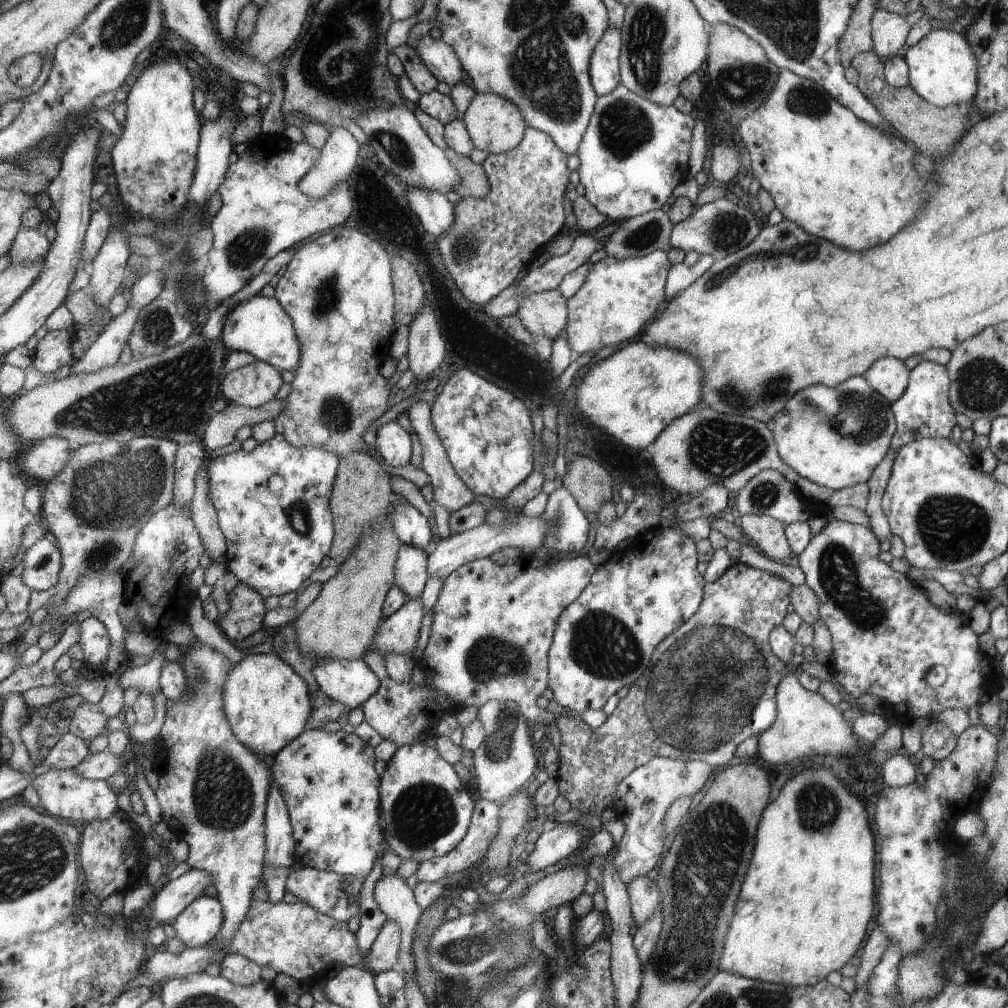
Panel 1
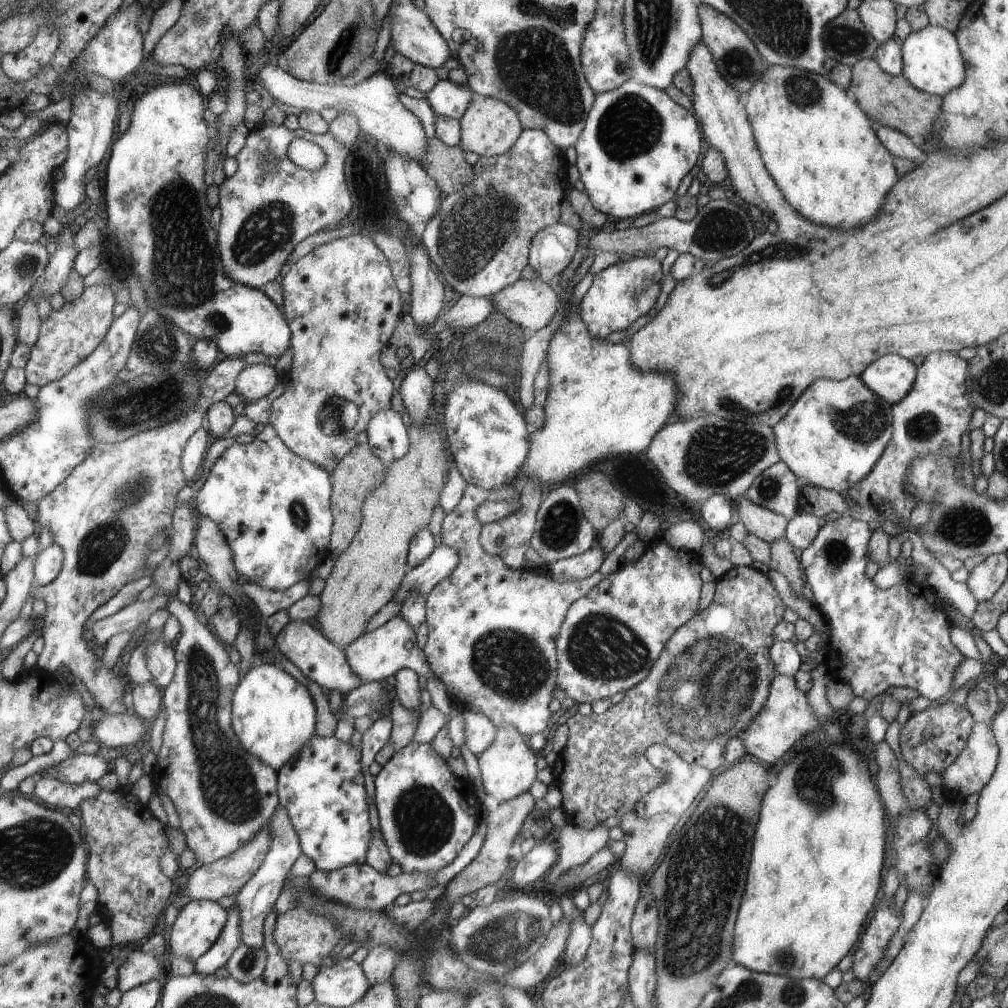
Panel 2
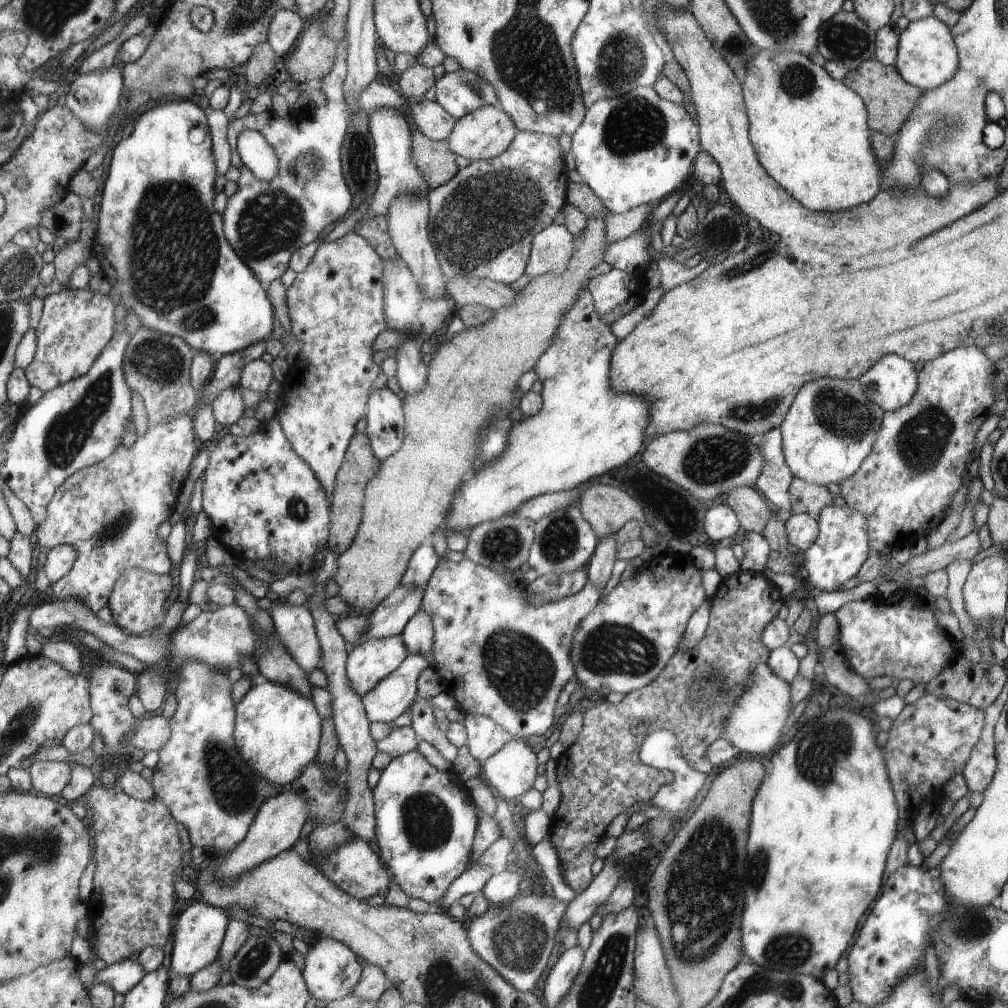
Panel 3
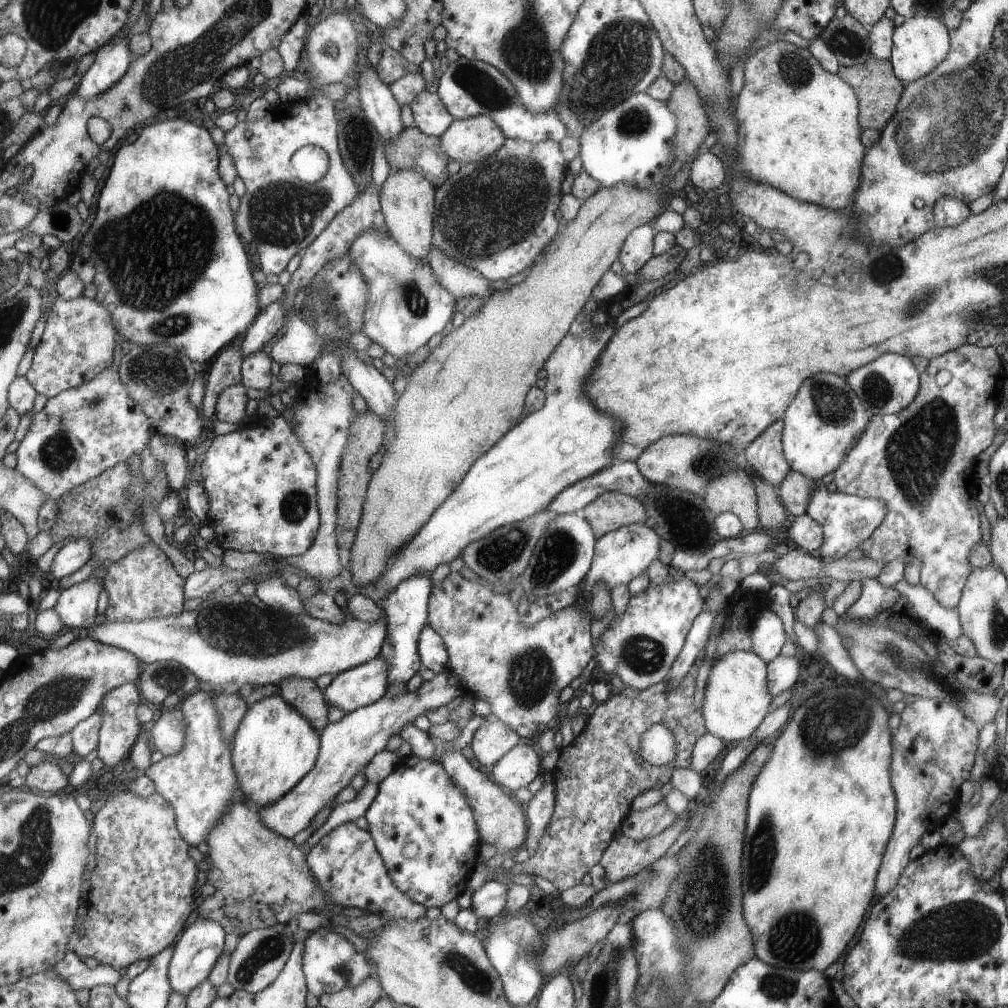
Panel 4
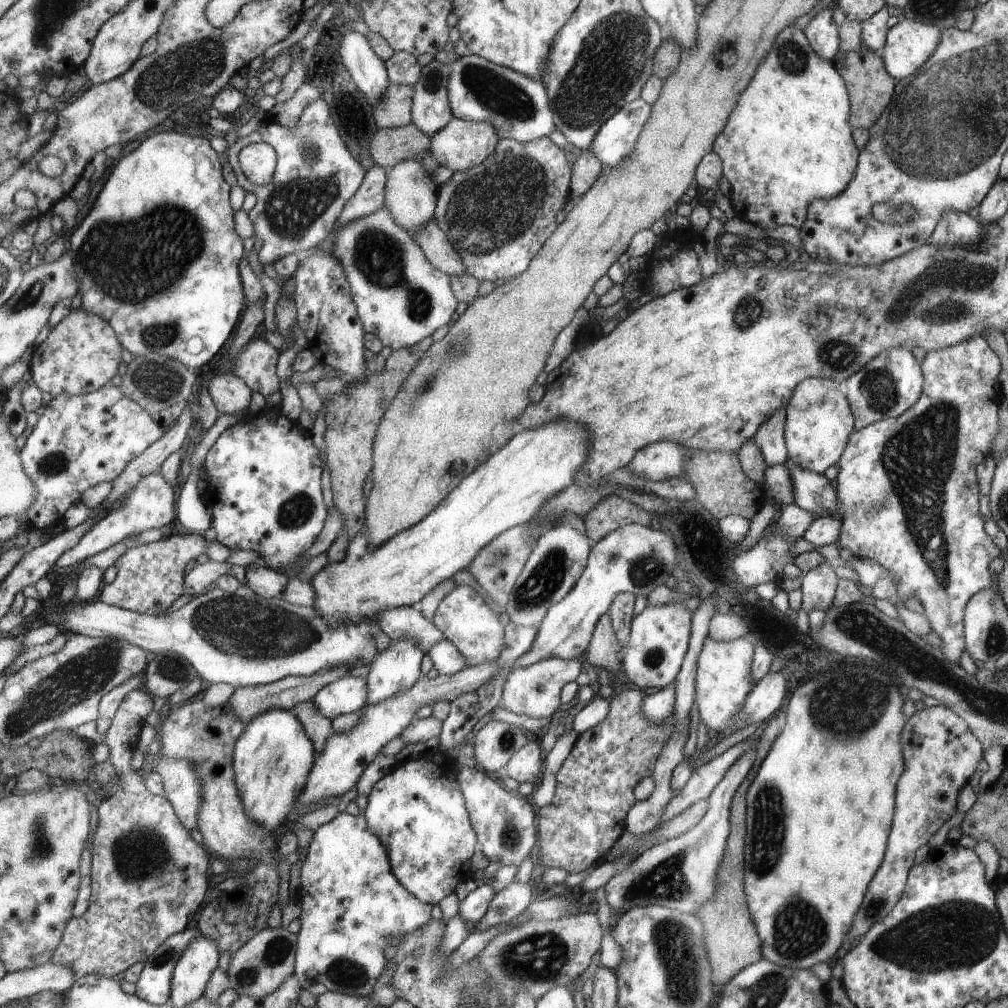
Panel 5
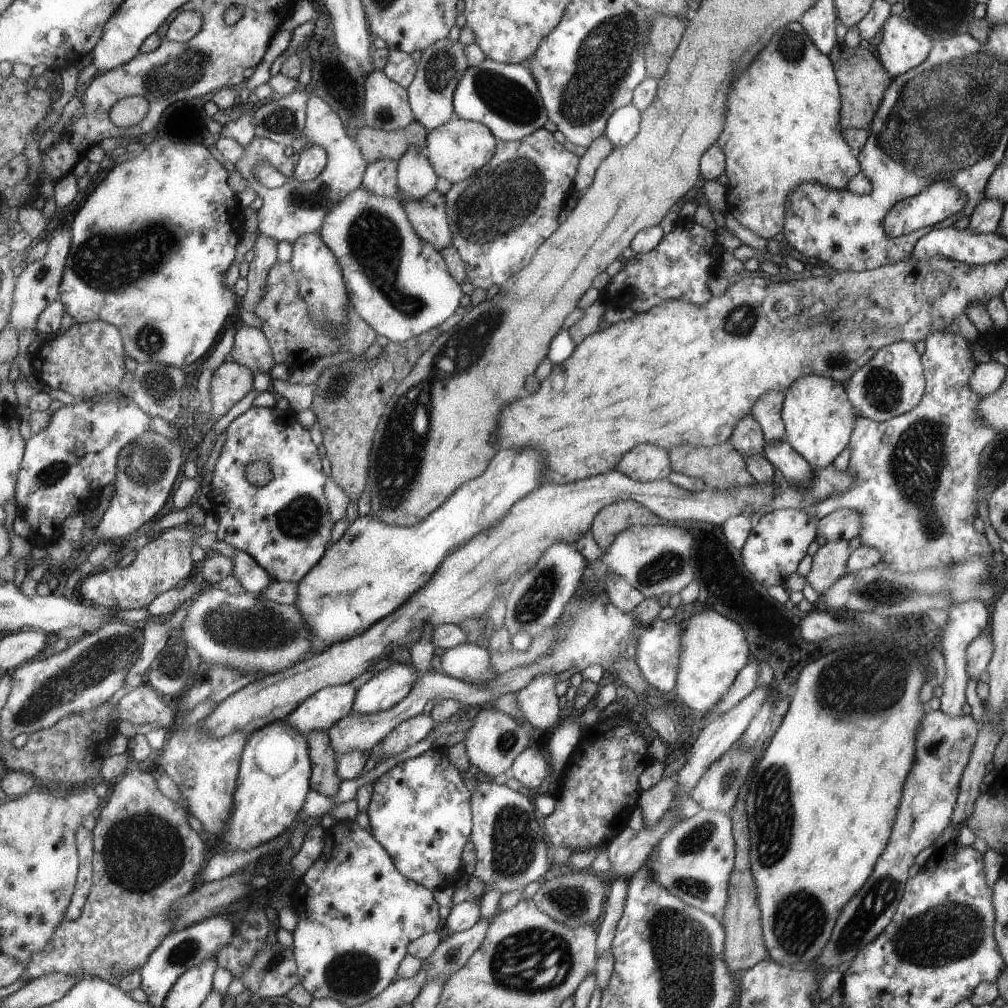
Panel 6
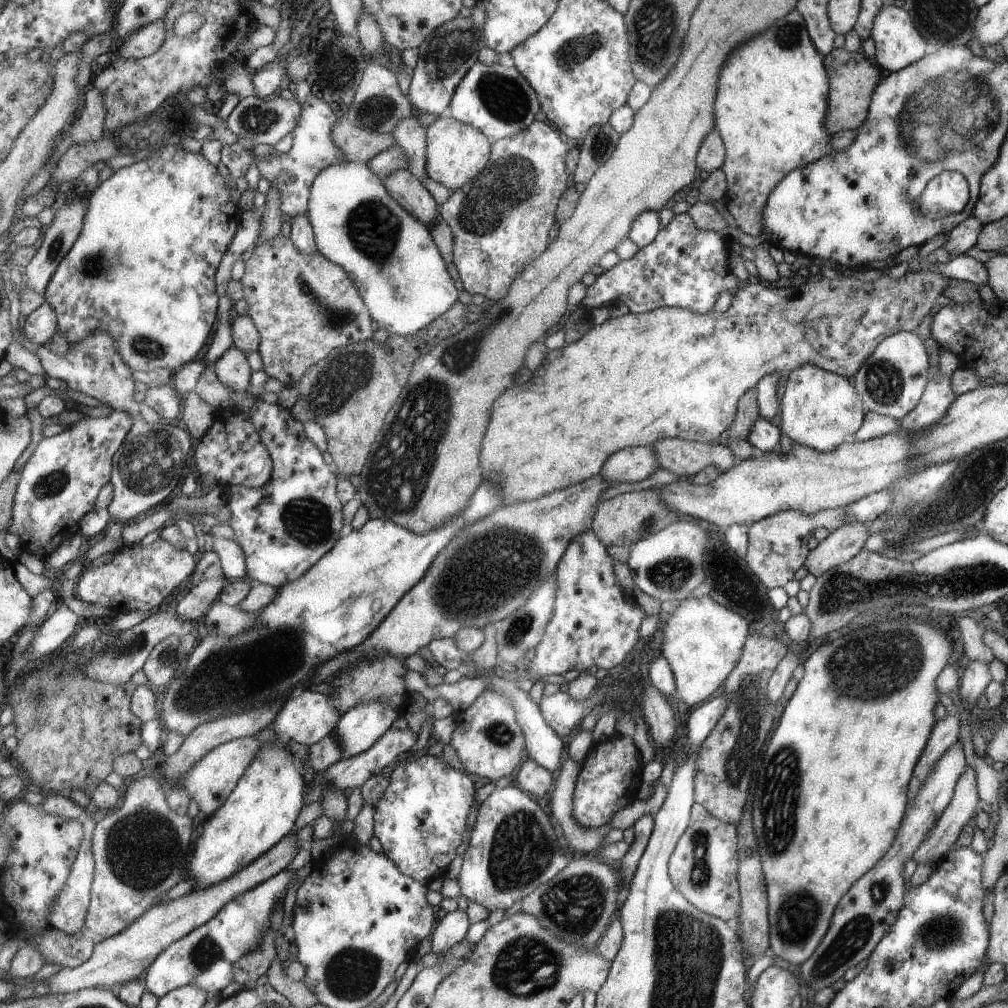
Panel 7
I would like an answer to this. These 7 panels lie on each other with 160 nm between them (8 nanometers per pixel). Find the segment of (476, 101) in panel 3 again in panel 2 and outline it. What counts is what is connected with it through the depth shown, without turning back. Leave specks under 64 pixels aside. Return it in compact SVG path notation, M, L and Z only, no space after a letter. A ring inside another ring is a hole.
M446 79L438 81L437 85L433 86L433 89L429 90L424 97L435 115L459 120L467 104L475 95L466 85L457 86L451 80Z

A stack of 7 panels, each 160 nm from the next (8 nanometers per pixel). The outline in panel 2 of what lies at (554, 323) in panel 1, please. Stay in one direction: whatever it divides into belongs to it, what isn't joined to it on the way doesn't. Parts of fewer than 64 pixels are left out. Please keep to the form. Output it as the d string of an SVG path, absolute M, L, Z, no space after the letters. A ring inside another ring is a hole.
M540 279L517 280L489 296L493 308L528 333L536 332L552 321L558 309L558 293Z

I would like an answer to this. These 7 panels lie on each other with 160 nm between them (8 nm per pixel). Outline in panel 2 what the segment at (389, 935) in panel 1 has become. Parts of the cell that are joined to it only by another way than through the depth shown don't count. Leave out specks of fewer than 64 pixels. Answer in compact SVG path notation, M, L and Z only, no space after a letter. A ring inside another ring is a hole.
M373 946L368 949L368 954L364 961L361 962L361 969L368 979L372 988L373 984L383 982L391 977L398 960L398 953L391 946Z

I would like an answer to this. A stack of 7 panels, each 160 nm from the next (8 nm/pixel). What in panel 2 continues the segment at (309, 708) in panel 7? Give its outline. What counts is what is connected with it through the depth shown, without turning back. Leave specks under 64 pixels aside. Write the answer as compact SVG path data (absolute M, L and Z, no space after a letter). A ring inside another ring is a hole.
M396 615L387 620L385 624L371 630L369 633L363 633L356 641L351 642L349 646L341 649L349 662L351 672L355 672L363 683L371 681L381 681L391 678L397 670L409 668L418 676L423 676L426 681L425 689L429 692L431 706L437 708L447 720L449 720L457 711L454 703L449 699L443 684L432 674L429 664L425 661L422 649L417 646L416 632L413 626L405 622L405 618Z

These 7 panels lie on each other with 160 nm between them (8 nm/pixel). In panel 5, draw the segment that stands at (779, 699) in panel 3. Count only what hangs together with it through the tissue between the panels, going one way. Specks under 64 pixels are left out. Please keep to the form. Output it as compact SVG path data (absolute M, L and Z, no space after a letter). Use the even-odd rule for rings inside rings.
M747 636L728 641L716 641L705 637L696 660L696 673L694 678L694 702L697 704L698 715L704 725L719 734L730 725L730 718L735 714L750 692L753 682L750 680L752 654L755 652L754 643Z

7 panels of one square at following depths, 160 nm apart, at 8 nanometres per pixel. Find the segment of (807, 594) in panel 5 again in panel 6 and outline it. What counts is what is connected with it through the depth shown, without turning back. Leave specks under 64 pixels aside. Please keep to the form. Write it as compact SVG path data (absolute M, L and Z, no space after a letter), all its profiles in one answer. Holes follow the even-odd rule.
M847 539L827 541L813 554L809 572L804 576L804 580L819 596L846 573L847 556L853 551L847 546L847 542Z

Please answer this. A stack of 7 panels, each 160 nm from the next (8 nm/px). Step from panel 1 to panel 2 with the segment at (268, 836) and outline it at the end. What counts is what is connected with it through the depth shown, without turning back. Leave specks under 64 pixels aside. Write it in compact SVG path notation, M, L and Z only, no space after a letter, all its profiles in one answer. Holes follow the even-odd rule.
M278 805L269 816L269 846L259 864L259 868L251 874L251 878L237 892L237 904L241 908L241 944L249 948L263 948L263 924L267 914L273 910L275 900L279 896L284 879L292 864L299 858L301 850L297 834L289 822L289 816L282 805Z

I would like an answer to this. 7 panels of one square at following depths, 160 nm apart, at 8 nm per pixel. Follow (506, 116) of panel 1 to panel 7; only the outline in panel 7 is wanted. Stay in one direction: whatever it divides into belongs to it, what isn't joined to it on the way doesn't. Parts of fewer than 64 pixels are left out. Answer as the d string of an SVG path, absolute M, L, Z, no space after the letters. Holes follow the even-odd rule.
M447 113L441 114L426 128L425 172L426 176L449 190L460 189L477 176L488 164L491 140L476 127L459 122Z

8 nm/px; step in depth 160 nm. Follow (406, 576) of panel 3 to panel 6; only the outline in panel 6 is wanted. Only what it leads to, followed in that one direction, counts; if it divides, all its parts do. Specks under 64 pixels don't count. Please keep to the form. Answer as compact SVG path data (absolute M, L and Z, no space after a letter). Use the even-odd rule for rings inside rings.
M396 663L386 670L379 671L355 691L350 712L371 714L391 708L412 689L411 683L417 678L419 678L419 674L411 665L404 666Z

